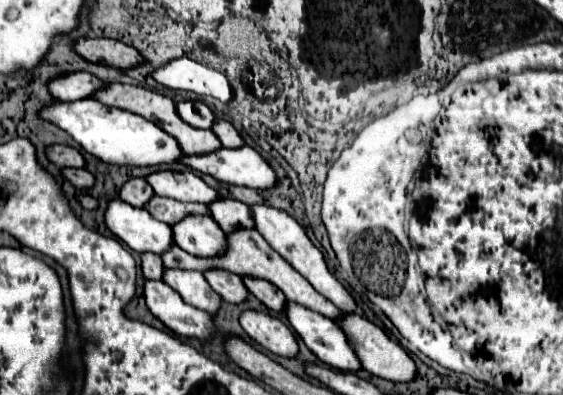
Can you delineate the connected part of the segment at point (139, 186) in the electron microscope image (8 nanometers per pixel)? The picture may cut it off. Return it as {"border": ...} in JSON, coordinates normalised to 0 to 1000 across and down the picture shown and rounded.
{"border":[[[256,451],[227,456],[213,481],[213,506],[227,511],[238,527],[256,527],[270,501],[274,501],[270,471],[263,471],[263,461]]]}

